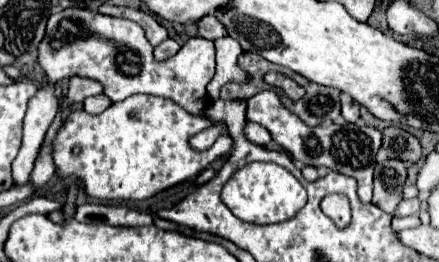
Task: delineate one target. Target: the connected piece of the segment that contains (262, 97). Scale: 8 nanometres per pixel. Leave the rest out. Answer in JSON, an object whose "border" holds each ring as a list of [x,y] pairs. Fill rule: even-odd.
{"border":[[[264,90],[248,100],[248,120],[262,124],[272,140],[280,144],[294,160],[304,162],[308,166],[326,166],[330,170],[338,170],[346,176],[356,178],[358,182],[358,196],[364,204],[372,200],[372,176],[374,176],[374,166],[376,166],[376,152],[382,144],[382,134],[376,128],[370,126],[358,126],[358,124],[332,124],[328,128],[324,126],[308,126],[304,124],[298,116],[282,108],[276,92]]]}

